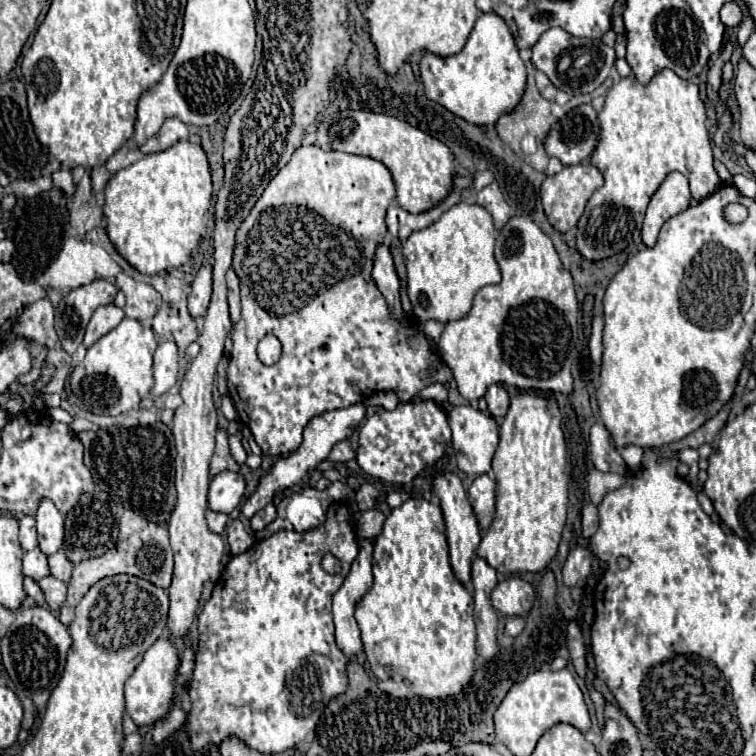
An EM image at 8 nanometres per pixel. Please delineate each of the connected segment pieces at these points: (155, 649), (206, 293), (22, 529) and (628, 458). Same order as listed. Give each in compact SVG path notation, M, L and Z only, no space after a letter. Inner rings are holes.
M159 638L145 652L139 666L133 670L133 674L125 682L125 708L137 726L141 726L141 728L151 726L169 712L169 706L173 700L173 690L175 690L177 668L179 668L177 650L169 638Z
M203 266L191 284L189 294L189 314L193 318L201 318L207 312L207 304L211 298L211 266Z
M23 516L19 520L19 542L23 550L31 550L37 546L37 530L33 516Z
M626 445L620 452L627 464L629 472L636 472L639 469L643 457L643 449L636 445Z

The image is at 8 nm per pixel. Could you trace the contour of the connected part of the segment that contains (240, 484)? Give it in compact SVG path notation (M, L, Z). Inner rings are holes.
M219 472L209 484L209 508L229 514L241 502L245 492L245 478L241 472Z

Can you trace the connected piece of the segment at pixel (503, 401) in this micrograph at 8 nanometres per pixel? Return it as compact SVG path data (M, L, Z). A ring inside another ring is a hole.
M491 384L485 392L485 400L487 400L487 410L489 414L497 420L503 418L507 412L507 404L509 404L509 394L501 384Z

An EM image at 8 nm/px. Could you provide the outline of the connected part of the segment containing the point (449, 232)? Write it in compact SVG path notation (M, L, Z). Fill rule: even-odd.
M459 202L441 214L431 226L413 232L403 244L407 266L407 292L419 322L455 320L471 310L475 292L487 284L499 284L501 272L493 258L497 230L491 214L469 202Z

